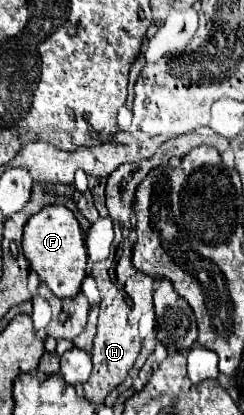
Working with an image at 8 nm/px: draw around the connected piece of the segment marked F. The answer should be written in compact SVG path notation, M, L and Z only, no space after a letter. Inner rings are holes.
M45 206L45 210L39 210L39 214L33 214L25 224L23 254L29 262L29 268L39 274L39 280L57 298L73 298L79 294L81 282L87 276L87 252L79 222L69 208Z

